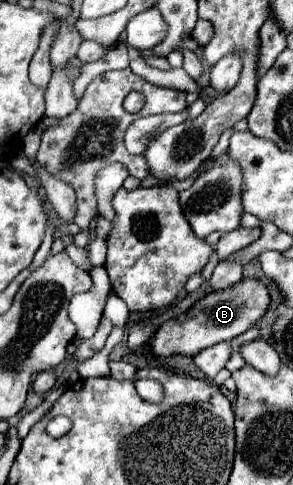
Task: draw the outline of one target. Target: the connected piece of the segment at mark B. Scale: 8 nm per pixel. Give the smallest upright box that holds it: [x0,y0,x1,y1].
[150,280,270,356]

